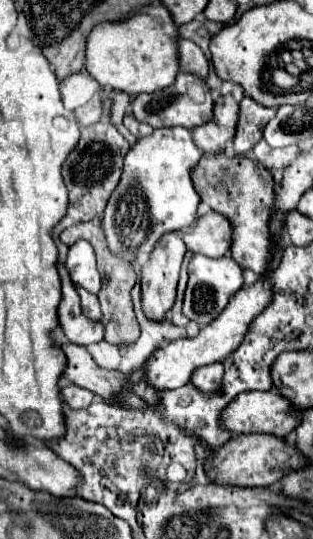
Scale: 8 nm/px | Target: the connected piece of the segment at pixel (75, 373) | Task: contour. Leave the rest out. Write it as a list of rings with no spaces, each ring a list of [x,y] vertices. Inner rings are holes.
[[[64,343],[64,345],[60,345],[60,349],[66,355],[64,377],[68,381],[100,395],[106,403],[114,403],[114,393],[118,393],[126,385],[128,377],[118,371],[108,371],[108,369],[98,367],[94,363],[92,355],[82,345]]]

